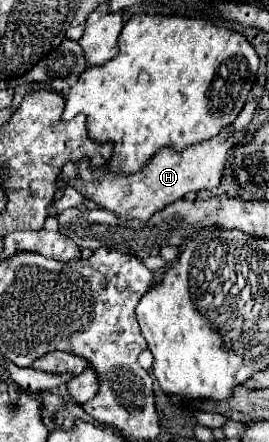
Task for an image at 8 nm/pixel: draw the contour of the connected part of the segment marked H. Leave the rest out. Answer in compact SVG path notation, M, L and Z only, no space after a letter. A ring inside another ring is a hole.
M226 128L218 136L202 144L190 146L180 154L170 148L164 148L144 166L142 172L128 178L112 176L112 172L108 172L106 166L90 170L88 162L82 160L78 162L78 166L72 164L64 166L64 182L68 186L74 186L86 200L92 200L100 208L114 212L120 220L132 220L132 218L148 220L154 212L160 212L164 206L176 202L178 198L184 198L184 194L188 192L216 188L220 184L222 170L228 162L228 152L232 150L234 144L242 142L242 138L244 134L230 134L230 130ZM76 170L78 170L78 178L76 178Z

